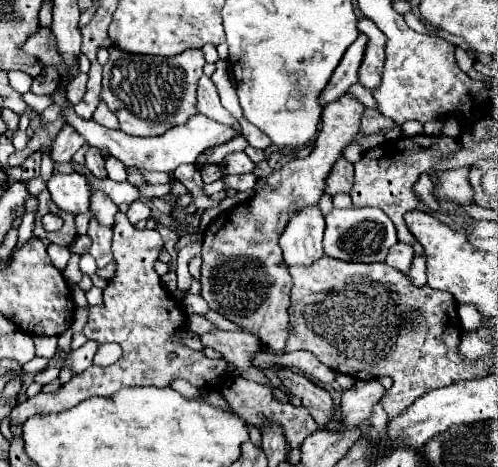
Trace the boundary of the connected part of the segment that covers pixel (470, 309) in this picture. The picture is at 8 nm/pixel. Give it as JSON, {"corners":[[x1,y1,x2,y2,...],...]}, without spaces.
{"corners":[[465,304,460,305,457,309,460,326,463,328,477,328,479,320,481,320,481,314,474,306]]}

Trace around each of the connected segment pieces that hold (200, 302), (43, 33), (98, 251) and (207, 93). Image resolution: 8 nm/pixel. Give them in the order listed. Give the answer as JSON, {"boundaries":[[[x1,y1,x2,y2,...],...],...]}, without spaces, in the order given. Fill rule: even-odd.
{"boundaries":[[[189,294,183,300,183,310,185,310,185,314,203,314,209,310,209,306,199,294]],[[39,28,39,32,33,34,33,36,23,44,23,50,25,50,27,54,37,56,45,66,47,66,47,64,53,64,59,72,63,70,63,66,61,66,61,56,59,56,59,52,57,52,55,36,53,36,51,30]],[[93,218,89,224,89,236,93,238,93,244,89,248,89,254,97,260,97,268,105,268,111,262,111,228,99,226,97,220]],[[209,76,199,78,199,88,197,88,197,112,203,114,222,124,229,124,239,128,239,122,221,106,219,92,215,84,211,82]]]}

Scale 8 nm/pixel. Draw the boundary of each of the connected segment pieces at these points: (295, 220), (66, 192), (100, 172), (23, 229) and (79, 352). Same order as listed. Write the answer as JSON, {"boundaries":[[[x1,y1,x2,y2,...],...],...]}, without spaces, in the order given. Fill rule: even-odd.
{"boundaries":[[[305,206,303,210,297,210,281,238,279,246,283,248,283,258,289,266,309,266,317,258,323,256,323,230,325,230,325,218,319,210,319,206]],[[77,172,53,174,47,180,47,190,51,192,51,200,65,212,81,214,89,210,91,190,87,186,87,180]],[[89,146,87,150,87,156,85,156,85,166,97,176,97,178,107,178,107,172,105,172,105,160,101,158,101,152,95,150,93,146]],[[27,212,19,226,19,246,33,236,33,222,35,222,35,212]],[[93,340,85,342,81,348,67,354,67,358,63,360,63,368,69,368,73,372,73,376,81,374,83,370,87,370,91,366,91,360,93,360,97,348,99,348,97,342,93,342]]]}

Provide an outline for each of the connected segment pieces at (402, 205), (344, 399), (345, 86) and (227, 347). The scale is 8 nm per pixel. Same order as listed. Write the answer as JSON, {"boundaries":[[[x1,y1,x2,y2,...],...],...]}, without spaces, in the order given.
{"boundaries":[[[415,136,415,138,397,138,397,140,387,140,377,148,367,150,361,160,355,164,355,182,351,188,351,200,355,208,363,208,363,206,373,206,373,208,381,208,395,224,397,228,397,238,399,242,411,244,415,250,415,258,411,264,411,270,407,272,407,278,415,284,415,286,425,286,427,284,427,274,425,274,425,252,423,246,417,242,417,238,407,230,403,214,407,210,413,208,423,208,423,204,415,198,413,194,413,184,419,180,419,176,427,170,433,168,433,162,441,156,447,154,449,150,457,150,459,142,455,138,449,136]],[[379,380,357,382,351,390,345,390,341,396,341,408,339,408,339,416,343,424,349,428,363,426,371,416,373,406,381,402,385,392,387,390,379,384]],[[359,34,359,38,347,48,347,52,343,54,343,60,335,68,335,74,331,74,331,80,323,88,323,94,319,96,321,106,327,106,329,102,339,100,349,90,349,86,353,86,357,82,357,70,363,60,365,44,367,44,367,38,363,34]],[[225,330,205,332,201,334,201,342,203,346,221,352,221,356,227,362,235,364,237,372,251,366,251,356,259,346,259,340,247,332,225,332]]]}

